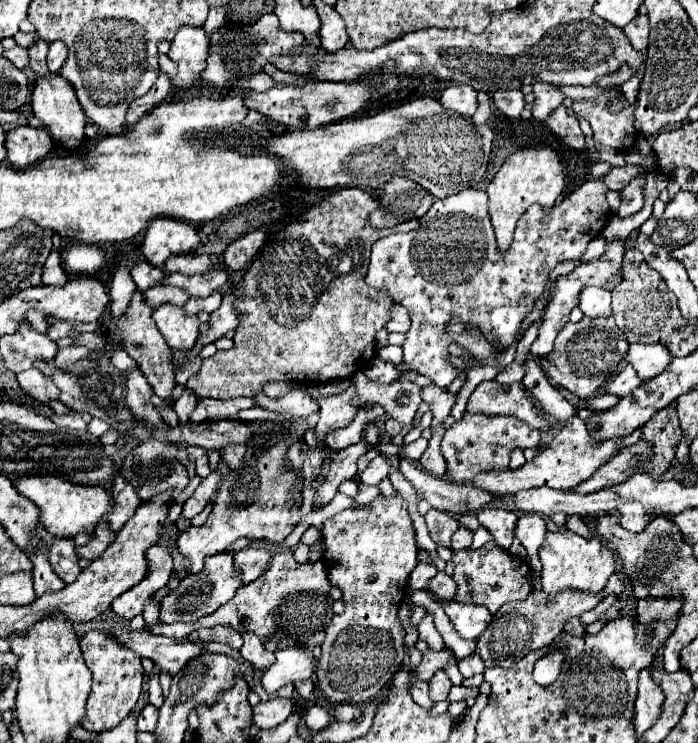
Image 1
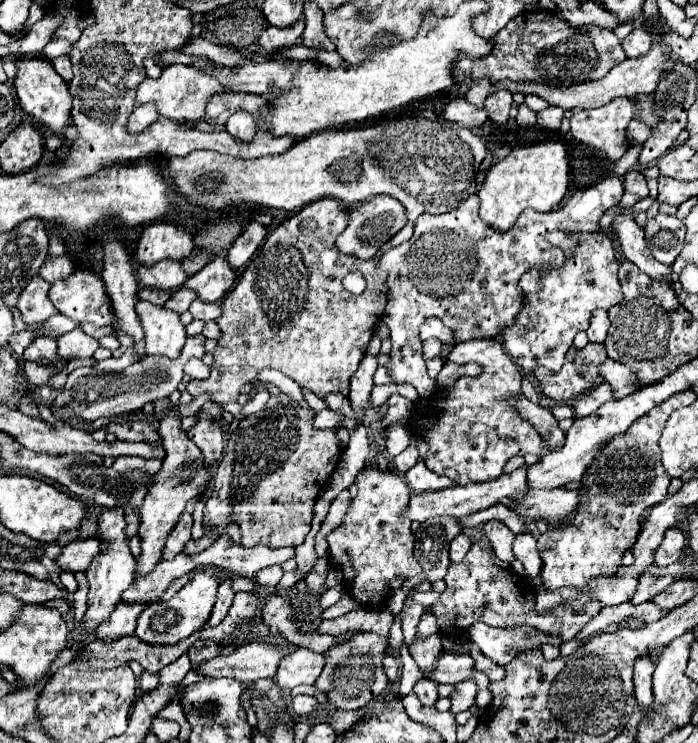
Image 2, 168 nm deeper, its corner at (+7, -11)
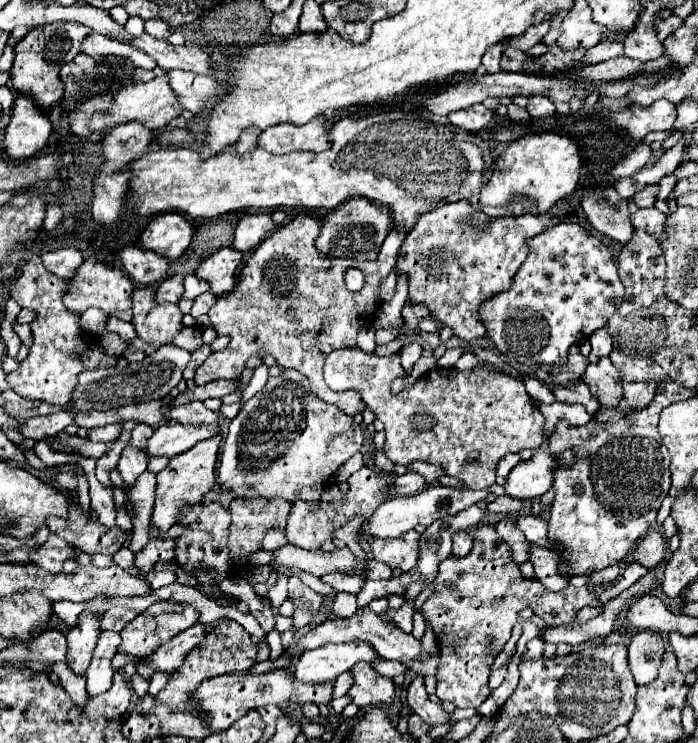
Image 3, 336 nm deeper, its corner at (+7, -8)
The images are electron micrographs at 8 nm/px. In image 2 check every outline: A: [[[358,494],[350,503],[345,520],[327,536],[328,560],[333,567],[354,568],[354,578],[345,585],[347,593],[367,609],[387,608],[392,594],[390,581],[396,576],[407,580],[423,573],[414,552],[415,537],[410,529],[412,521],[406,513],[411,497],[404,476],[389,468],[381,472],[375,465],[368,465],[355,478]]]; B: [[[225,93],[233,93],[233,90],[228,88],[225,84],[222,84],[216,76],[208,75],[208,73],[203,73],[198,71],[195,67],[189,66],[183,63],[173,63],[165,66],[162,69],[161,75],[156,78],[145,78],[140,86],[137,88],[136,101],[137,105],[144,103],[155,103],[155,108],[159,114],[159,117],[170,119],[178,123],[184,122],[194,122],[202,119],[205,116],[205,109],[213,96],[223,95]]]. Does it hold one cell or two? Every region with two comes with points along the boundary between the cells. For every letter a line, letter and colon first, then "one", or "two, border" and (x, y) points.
A: one
B: one

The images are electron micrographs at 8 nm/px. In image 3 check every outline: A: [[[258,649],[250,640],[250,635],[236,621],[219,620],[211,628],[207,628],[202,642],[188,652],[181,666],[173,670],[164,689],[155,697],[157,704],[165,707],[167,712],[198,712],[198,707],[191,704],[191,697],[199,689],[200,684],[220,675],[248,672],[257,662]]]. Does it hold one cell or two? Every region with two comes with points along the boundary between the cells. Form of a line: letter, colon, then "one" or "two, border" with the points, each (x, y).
A: one

